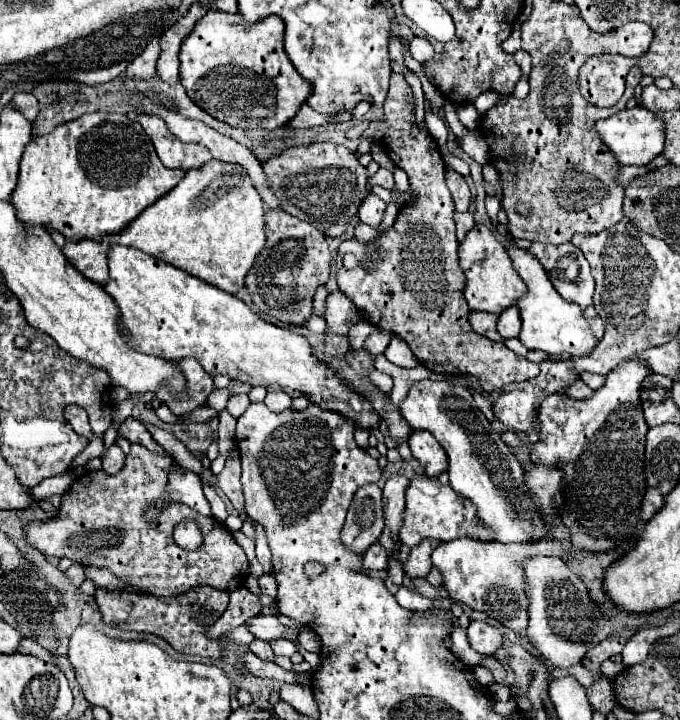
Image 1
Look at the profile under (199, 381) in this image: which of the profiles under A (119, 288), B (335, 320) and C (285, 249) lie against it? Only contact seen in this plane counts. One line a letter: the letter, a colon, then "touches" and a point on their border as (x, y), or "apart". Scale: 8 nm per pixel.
A: touches (199, 363)
B: apart
C: apart

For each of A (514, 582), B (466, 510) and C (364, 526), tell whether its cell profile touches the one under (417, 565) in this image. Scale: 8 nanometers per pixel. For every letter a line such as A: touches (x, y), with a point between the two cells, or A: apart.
A: touches (430, 554)
B: touches (428, 538)
C: apart

